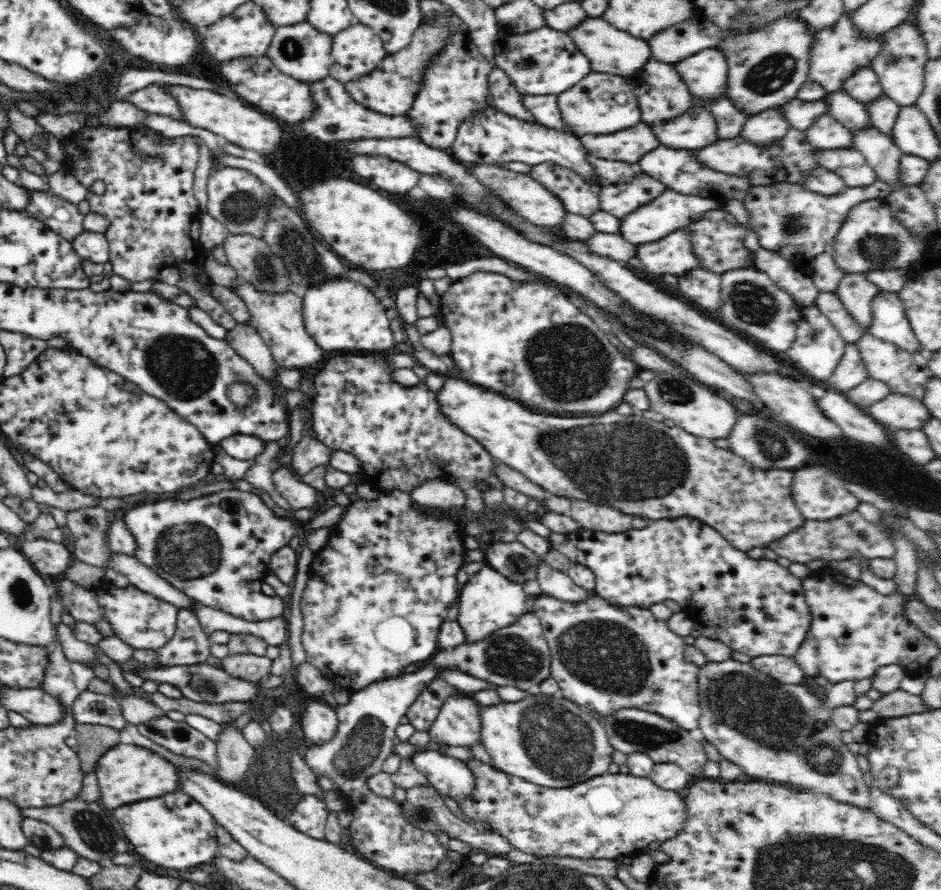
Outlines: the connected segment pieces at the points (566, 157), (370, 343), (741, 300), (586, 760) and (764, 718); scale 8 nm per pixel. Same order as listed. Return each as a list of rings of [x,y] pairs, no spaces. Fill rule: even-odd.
[[[494,107],[462,123],[451,151],[456,158],[469,165],[500,167],[507,166],[511,162],[525,162],[534,166],[544,161],[556,161],[557,164],[577,170],[589,181],[593,176],[596,177],[592,167],[588,167],[588,163],[585,162],[586,149],[579,143],[576,136],[562,134],[544,126],[520,122],[497,111]]]
[[[352,280],[332,282],[324,290],[307,290],[303,297],[303,308],[306,330],[317,346],[328,353],[334,350],[352,354],[364,354],[370,350],[383,353],[395,344],[387,311],[376,304],[374,296],[366,288]]]
[[[732,268],[721,274],[722,320],[768,350],[786,352],[795,337],[801,307],[784,287],[776,284],[767,273],[754,269]],[[750,290],[750,292],[748,292]]]
[[[535,687],[532,693],[522,696],[516,702],[502,701],[486,706],[478,704],[477,720],[479,720],[477,740],[488,752],[492,764],[528,783],[548,788],[568,788],[608,773],[612,766],[615,748],[608,739],[607,728],[602,726],[600,717],[594,718],[592,710],[581,707],[562,693],[544,694],[542,689]]]
[[[730,659],[699,666],[696,686],[701,711],[699,728],[705,740],[712,743],[722,756],[737,764],[743,773],[824,793],[828,798],[862,812],[871,810],[869,791],[856,755],[842,742],[841,731],[831,721],[831,712],[824,709],[816,695],[808,692],[804,685],[782,684],[754,670],[746,662]]]

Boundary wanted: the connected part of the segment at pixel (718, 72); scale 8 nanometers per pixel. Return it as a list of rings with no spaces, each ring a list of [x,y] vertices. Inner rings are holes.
[[[706,48],[675,67],[699,104],[727,100],[729,66],[721,48]]]

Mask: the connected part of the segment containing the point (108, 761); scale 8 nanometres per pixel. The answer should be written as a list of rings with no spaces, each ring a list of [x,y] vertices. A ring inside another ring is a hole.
[[[120,743],[108,750],[94,770],[100,786],[100,802],[108,809],[131,802],[162,798],[183,787],[183,778],[180,777],[180,769],[176,765],[156,752],[134,743]]]

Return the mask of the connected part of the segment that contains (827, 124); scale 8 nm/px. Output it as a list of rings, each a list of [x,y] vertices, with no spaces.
[[[830,115],[816,120],[805,132],[810,144],[821,151],[854,149],[854,133]]]

